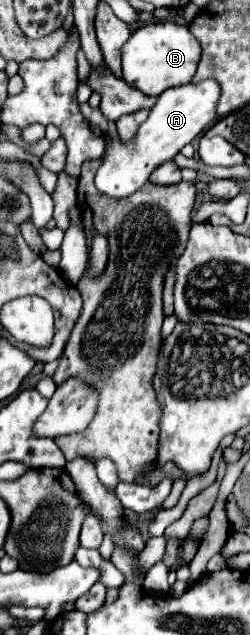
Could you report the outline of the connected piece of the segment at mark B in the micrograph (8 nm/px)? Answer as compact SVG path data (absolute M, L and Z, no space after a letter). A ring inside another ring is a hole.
M158 21L138 27L122 47L124 81L146 95L160 95L162 91L192 81L200 57L200 45L186 25L172 21Z

